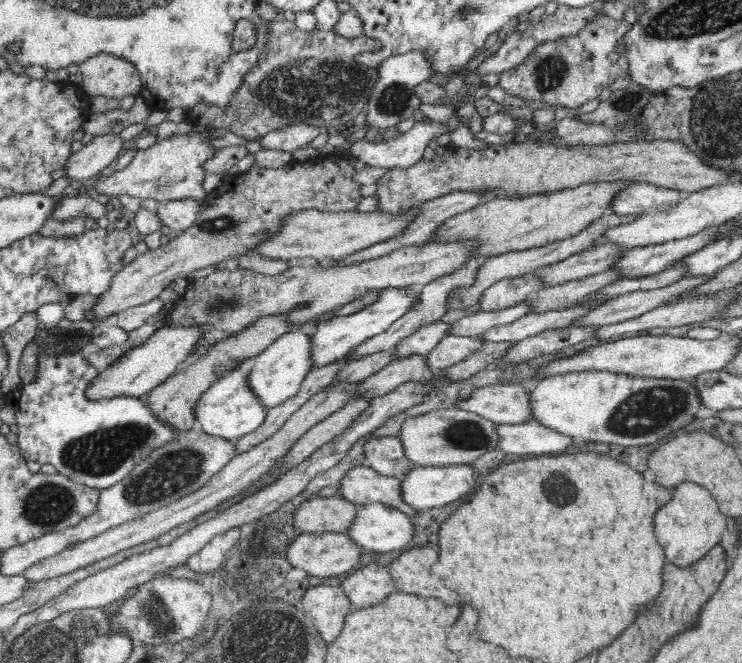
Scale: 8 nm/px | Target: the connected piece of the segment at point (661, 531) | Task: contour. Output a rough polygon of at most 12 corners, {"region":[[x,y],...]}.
{"region":[[686,481],[654,514],[666,558],[700,560],[726,515],[707,488]]}

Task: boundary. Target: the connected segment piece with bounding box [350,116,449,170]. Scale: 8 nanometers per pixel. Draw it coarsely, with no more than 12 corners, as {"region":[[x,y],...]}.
{"region":[[419,116],[399,137],[368,136],[350,154],[368,167],[408,168],[446,125]]}

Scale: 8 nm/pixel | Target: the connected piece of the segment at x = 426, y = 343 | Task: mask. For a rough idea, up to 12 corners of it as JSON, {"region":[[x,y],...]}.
{"region":[[438,321],[422,326],[392,350],[393,360],[427,355],[453,324]]}

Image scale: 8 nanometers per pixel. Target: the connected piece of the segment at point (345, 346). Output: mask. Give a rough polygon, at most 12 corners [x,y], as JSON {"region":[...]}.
{"region":[[419,287],[310,330],[314,368],[348,356],[410,312]]}

